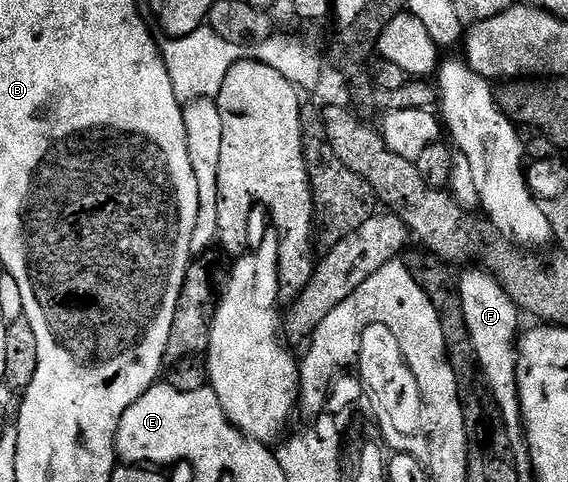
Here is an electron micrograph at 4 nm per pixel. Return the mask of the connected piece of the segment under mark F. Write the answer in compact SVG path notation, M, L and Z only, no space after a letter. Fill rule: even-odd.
M489 269L470 270L461 275L462 307L468 332L472 336L474 355L478 358L481 377L490 385L490 394L502 413L501 421L512 432L512 440L521 443L524 438L522 404L519 398L518 383L518 305L510 299L501 282Z

